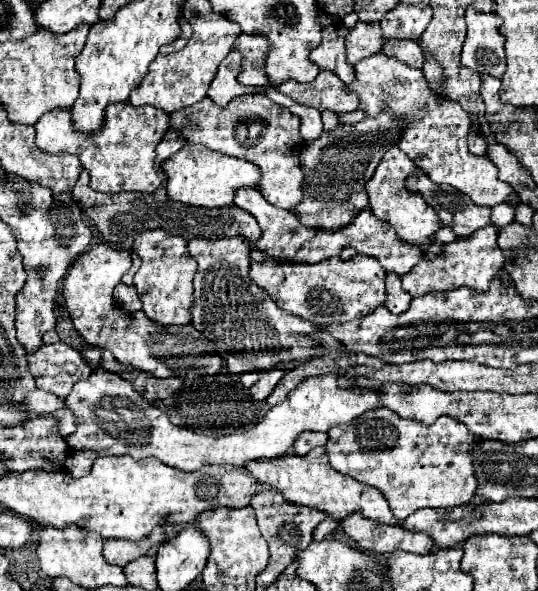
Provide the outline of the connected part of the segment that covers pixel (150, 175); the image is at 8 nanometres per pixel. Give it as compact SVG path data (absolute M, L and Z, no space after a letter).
M118 102L112 104L110 108L106 108L106 122L98 132L86 134L86 132L76 132L72 130L72 122L70 122L70 108L60 108L60 110L52 110L48 114L44 114L38 122L36 122L36 146L42 148L48 154L74 154L78 156L82 168L90 174L90 188L96 192L154 192L164 180L166 176L154 168L154 148L156 144L162 140L162 136L168 130L168 114L154 108L154 106L132 106L130 102Z

